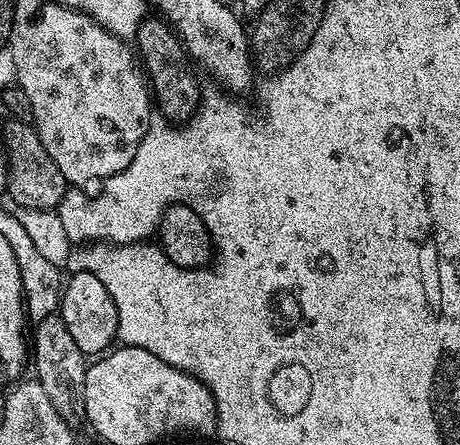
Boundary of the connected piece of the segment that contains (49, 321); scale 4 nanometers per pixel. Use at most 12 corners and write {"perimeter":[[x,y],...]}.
{"perimeter":[[58,313],[32,331],[32,371],[56,413],[83,422],[88,366]]}

